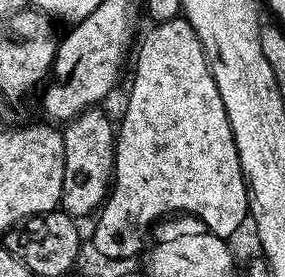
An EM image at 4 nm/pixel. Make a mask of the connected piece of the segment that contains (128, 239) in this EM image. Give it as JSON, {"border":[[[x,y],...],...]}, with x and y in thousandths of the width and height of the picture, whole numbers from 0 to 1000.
{"border":[[[625,58],[537,87],[530,101],[491,181],[488,162],[474,181],[477,267],[449,321],[435,426],[414,437],[400,664],[333,787],[337,830],[323,841],[340,921],[379,942],[421,942],[432,928],[470,924],[491,895],[502,903],[505,838],[572,769],[663,769],[716,809],[705,816],[726,838],[789,863],[835,838],[842,809],[877,783],[870,682],[856,668],[807,430],[681,97],[667,97],[642,58]]]}

